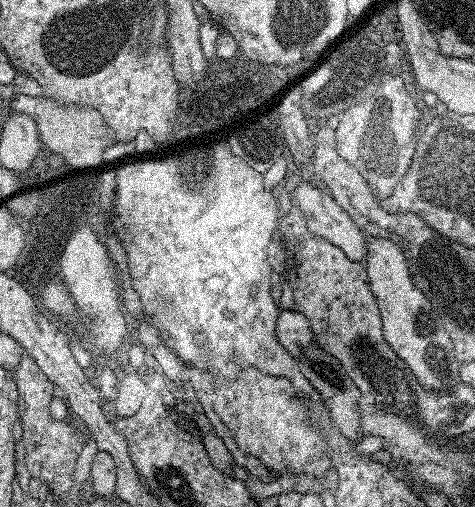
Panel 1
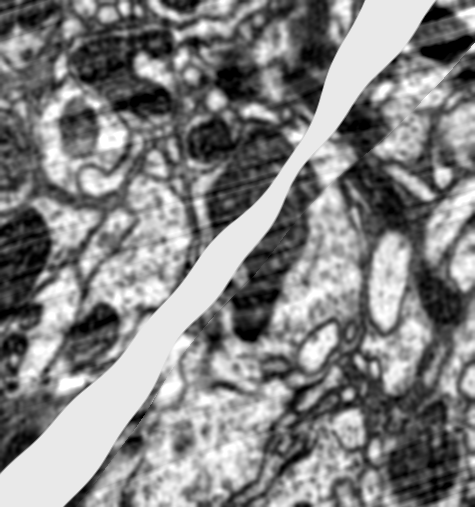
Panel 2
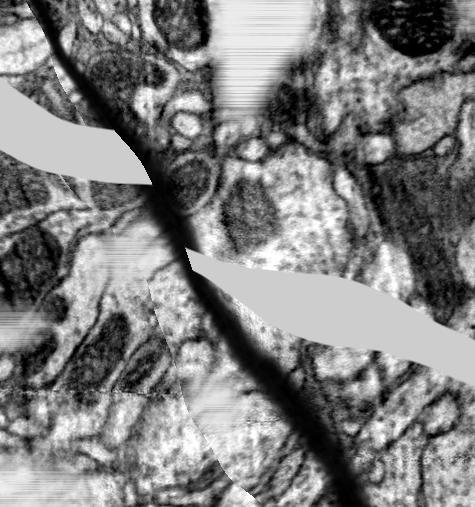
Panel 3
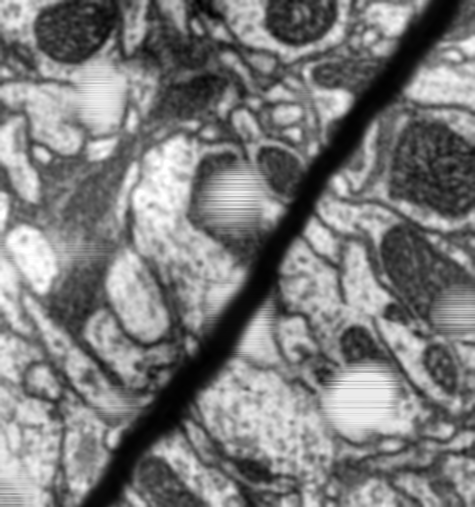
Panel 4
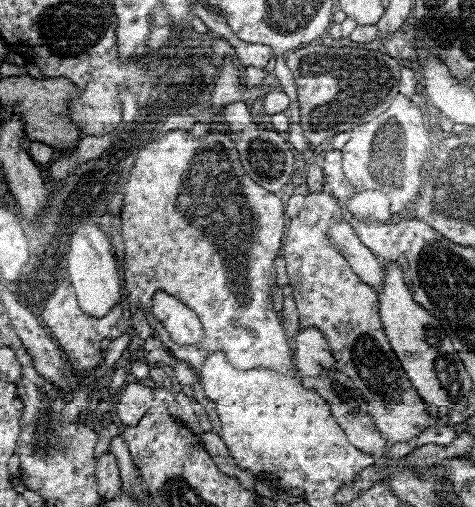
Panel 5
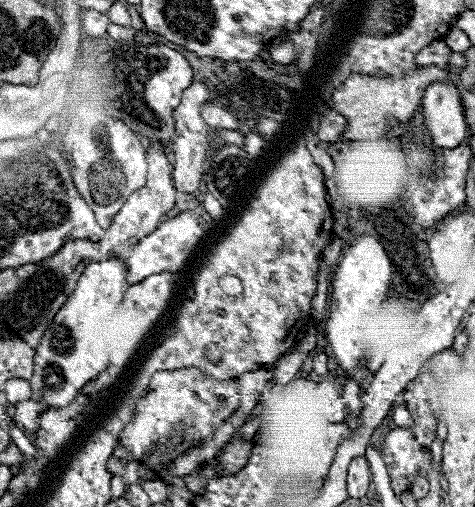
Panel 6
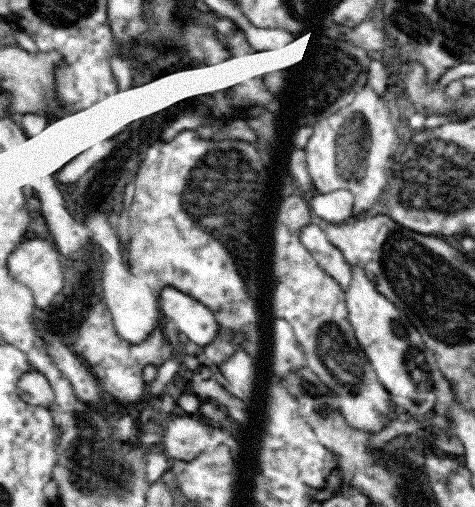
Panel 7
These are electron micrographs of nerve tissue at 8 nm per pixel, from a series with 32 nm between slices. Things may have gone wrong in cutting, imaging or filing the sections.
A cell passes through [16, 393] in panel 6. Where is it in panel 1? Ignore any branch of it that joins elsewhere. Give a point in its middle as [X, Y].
[470, 372]

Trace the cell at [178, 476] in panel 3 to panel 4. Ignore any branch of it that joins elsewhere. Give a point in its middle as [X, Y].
[258, 416]

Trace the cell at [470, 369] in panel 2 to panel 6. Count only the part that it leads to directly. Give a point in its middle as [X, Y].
[443, 366]

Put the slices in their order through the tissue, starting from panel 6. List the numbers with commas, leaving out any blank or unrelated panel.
6, 1, 3, 4, 5, 7, 2

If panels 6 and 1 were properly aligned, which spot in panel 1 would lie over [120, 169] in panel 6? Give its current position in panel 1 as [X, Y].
[364, 141]

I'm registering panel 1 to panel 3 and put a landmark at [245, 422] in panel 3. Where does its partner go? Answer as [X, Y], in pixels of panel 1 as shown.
[252, 392]

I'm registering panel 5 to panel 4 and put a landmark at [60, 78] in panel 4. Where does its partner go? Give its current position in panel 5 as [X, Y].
[59, 74]

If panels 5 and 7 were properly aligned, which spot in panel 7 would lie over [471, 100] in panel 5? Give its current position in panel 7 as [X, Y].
[446, 96]

